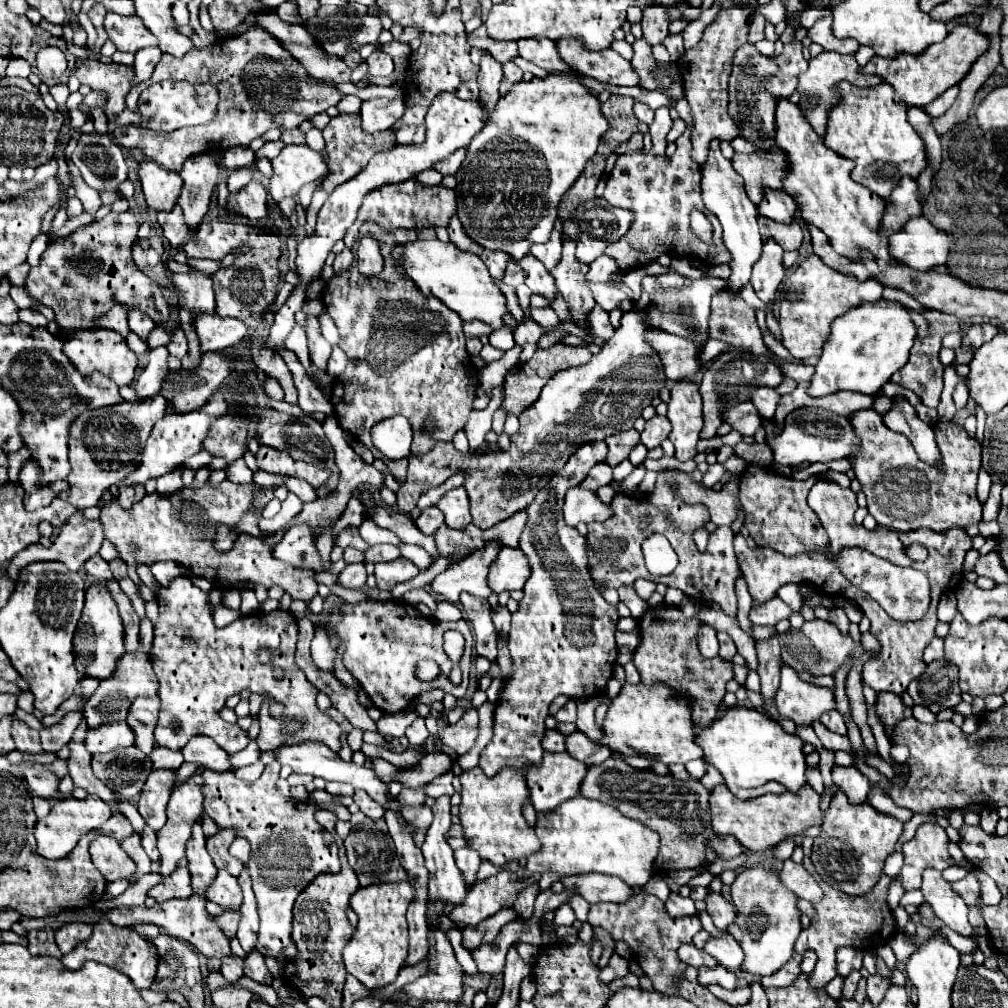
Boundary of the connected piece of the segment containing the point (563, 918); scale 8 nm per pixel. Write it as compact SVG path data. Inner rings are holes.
M563 903L563 905L555 911L555 925L571 925L573 921L575 921L573 909L571 909L567 903Z

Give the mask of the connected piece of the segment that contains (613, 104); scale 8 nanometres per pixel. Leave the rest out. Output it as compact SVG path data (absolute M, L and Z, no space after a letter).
M611 95L603 105L603 113L609 119L609 131L603 135L601 143L599 143L599 151L597 155L591 159L591 169L593 173L601 173L601 161L605 161L613 149L627 141L633 133L637 133L637 117L633 113L633 99L625 97L625 95Z

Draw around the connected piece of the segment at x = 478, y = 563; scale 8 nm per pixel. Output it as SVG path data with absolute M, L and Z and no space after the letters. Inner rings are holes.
M499 539L487 541L483 549L477 549L473 555L455 565L449 565L447 571L437 575L429 583L431 595L439 601L449 603L457 603L463 591L487 599L491 595L491 587L487 583L487 571L495 561L495 555L499 555L501 547L503 543L499 543Z

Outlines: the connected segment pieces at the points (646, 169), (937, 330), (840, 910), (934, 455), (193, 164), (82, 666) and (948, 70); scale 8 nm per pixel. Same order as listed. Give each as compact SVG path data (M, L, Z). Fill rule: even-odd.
M681 97L675 103L675 109L677 109L679 117L683 117L683 121L687 123L687 131L677 139L677 151L673 153L673 157L653 155L653 151L627 151L627 153L617 157L617 163L615 163L615 167L613 167L613 171L609 173L609 179L607 179L605 201L609 205L613 205L613 207L625 207L625 209L631 209L635 213L635 221L633 221L629 231L619 241L609 245L605 250L606 255L613 257L619 263L619 269L623 273L639 269L639 267L655 261L655 257L661 254L671 255L671 257L689 257L689 255L693 255L695 259L699 259L699 261L703 261L707 265L719 265L719 263L729 261L729 253L727 253L727 249L723 247L723 241L721 241L719 221L715 219L715 215L707 213L707 209L703 207L703 199L701 199L701 191L699 191L701 167L695 165L695 161L691 161L691 157L689 157L689 153L691 153L689 135L691 135L691 125L693 123L691 123L687 99ZM691 209L699 209L699 211L707 213L709 221L713 223L713 245L705 245L695 235L691 235L691 229L689 229L689 213L691 213ZM642 243L650 243L651 247L655 247L655 249L644 249Z
M925 311L923 317L927 319L929 323L929 335L925 339L915 339L915 345L911 347L911 355L909 355L909 361L907 365L897 371L895 375L891 375L891 381L905 387L905 389L911 389L925 407L937 407L939 405L939 395L943 391L943 365L939 361L939 349L941 349L941 339L951 333L951 331L959 331L959 321L957 319L949 319L949 315L933 315L931 311Z
M883 875L881 881L873 887L873 891L869 891L867 895L861 895L861 897L851 897L851 895L843 895L841 891L835 891L833 887L827 887L823 881L819 881L819 885L823 889L823 899L813 905L815 913L811 917L811 927L801 931L791 959L779 971L775 971L775 975L763 977L761 985L765 989L789 987L797 979L797 975L801 973L799 963L803 959L803 953L807 949L811 949L817 953L817 965L815 965L815 971L809 975L809 983L811 983L811 987L823 987L831 979L835 979L835 951L839 947L855 947L855 949L869 949L871 947L871 949L875 949L881 943L885 943L885 937L889 939L895 931L895 917L887 905L889 883L891 883L891 879Z
M901 395L895 397L893 409L883 417L883 423L891 431L905 435L915 447L919 459L923 459L925 463L931 463L933 467L939 467L939 447L935 443L933 429L917 417L915 409L909 405L905 397Z
M201 153L183 163L181 175L185 185L177 205L183 209L187 227L191 231L197 231L209 211L211 195L219 181L219 167L207 153Z
M93 585L85 595L85 607L83 615L79 619L75 637L75 667L83 677L95 677L95 679L109 679L111 671L115 671L115 663L119 661L119 655L125 653L123 647L123 621L119 617L117 605L111 599L111 593L105 585Z
M955 27L941 43L927 47L921 55L897 55L895 59L873 57L875 75L887 81L895 89L895 101L909 107L925 107L943 95L949 87L957 85L971 69L975 59L987 51L987 37L971 27Z

